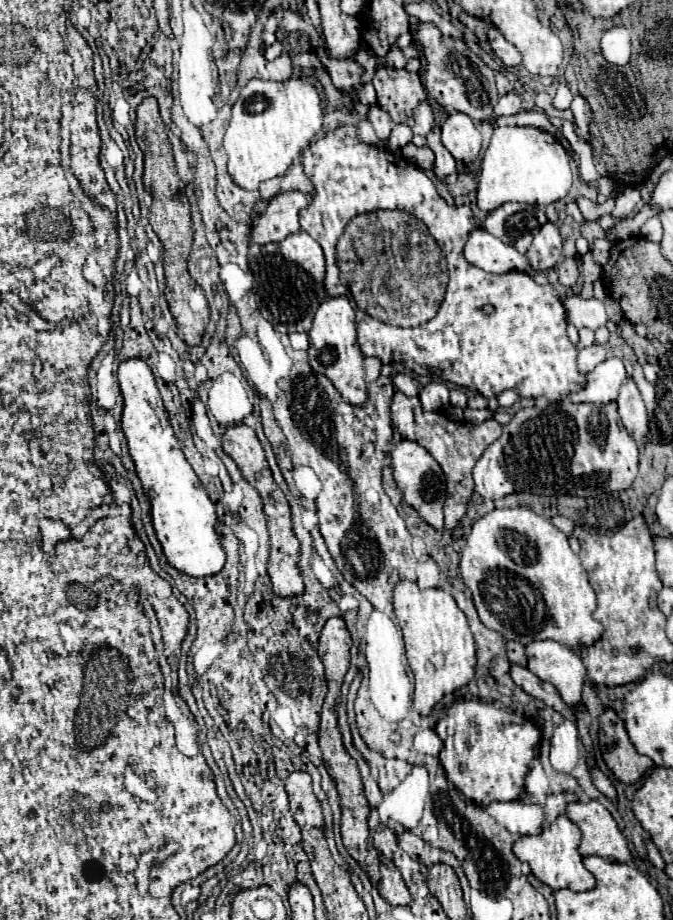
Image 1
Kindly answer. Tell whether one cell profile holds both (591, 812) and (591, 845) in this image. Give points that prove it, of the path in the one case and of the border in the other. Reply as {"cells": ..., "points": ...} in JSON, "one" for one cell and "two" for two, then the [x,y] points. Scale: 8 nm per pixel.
{"cells":"one","points":[[596,842]]}

